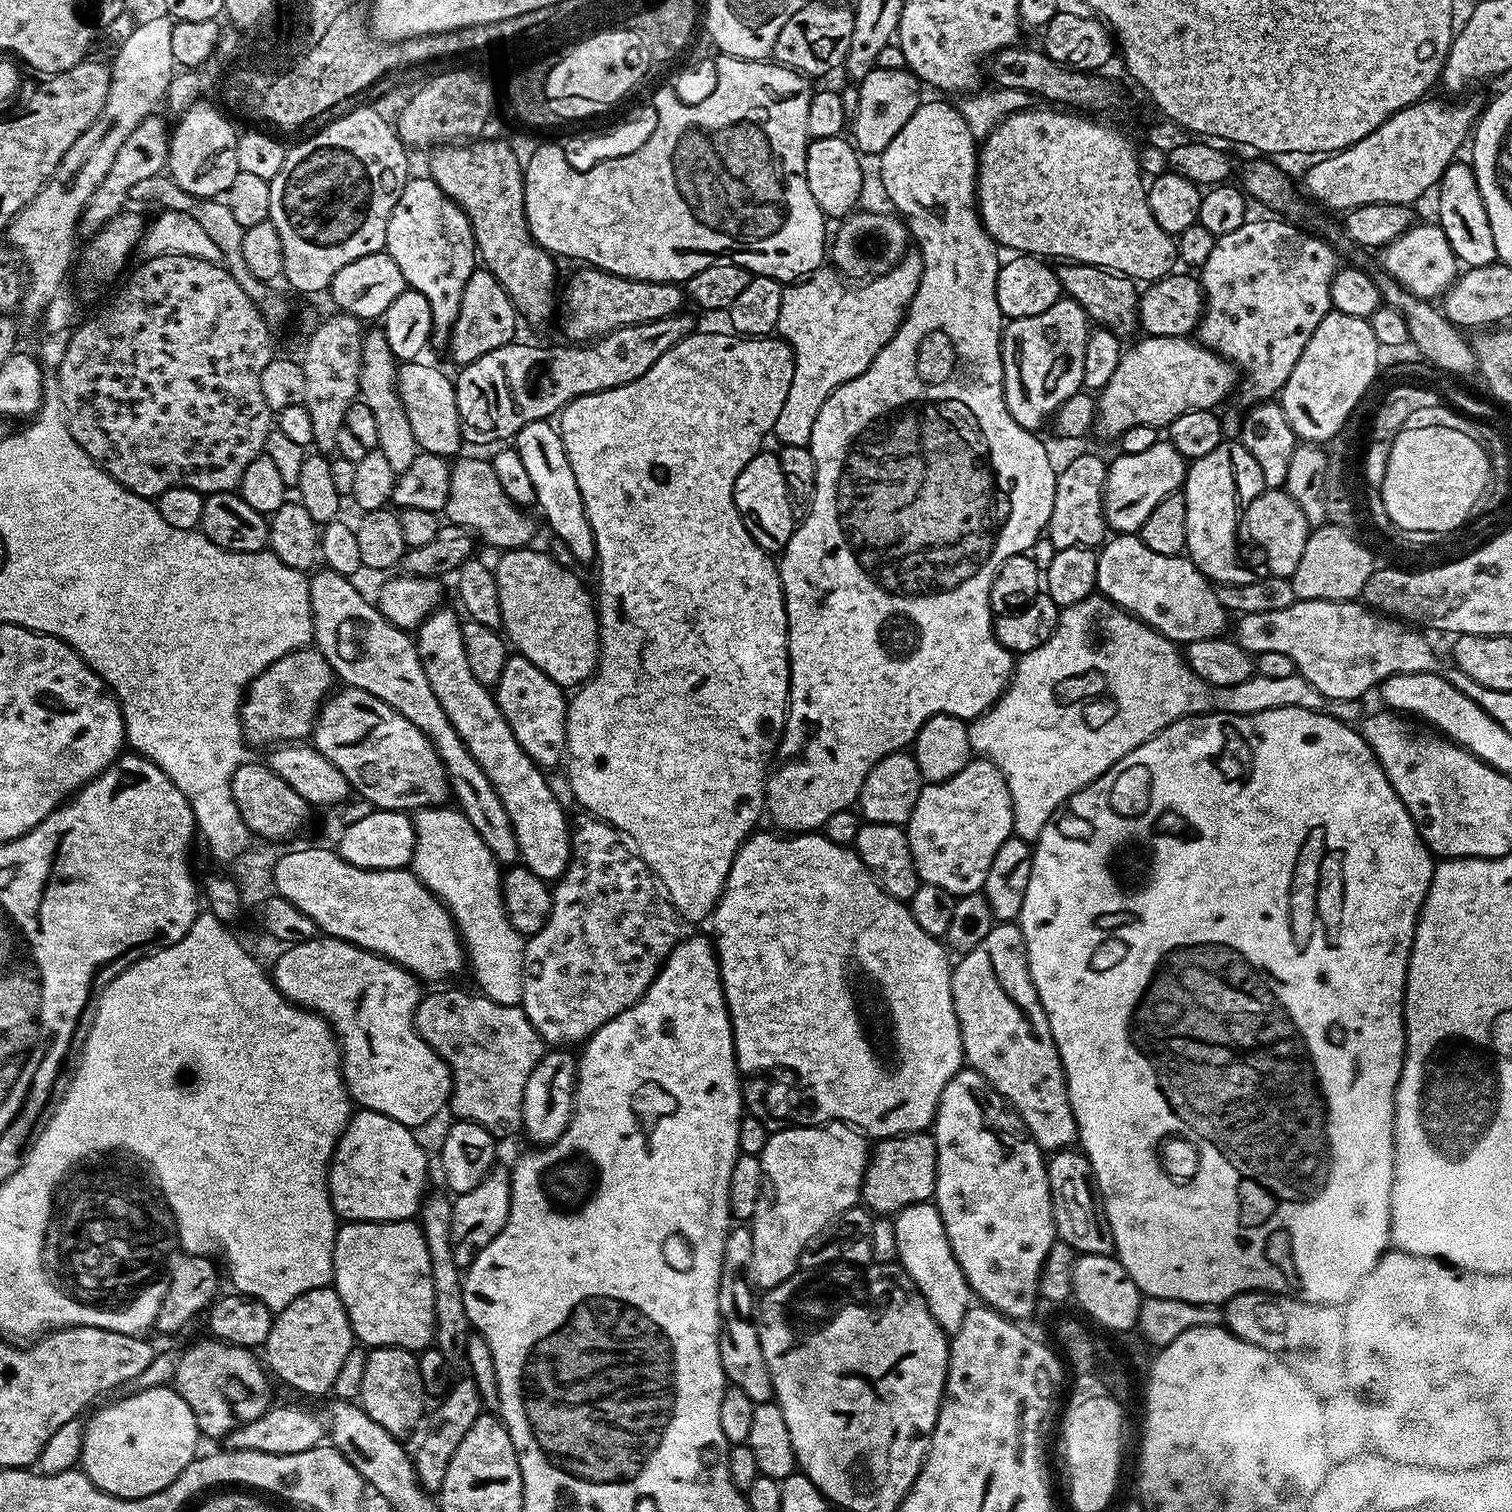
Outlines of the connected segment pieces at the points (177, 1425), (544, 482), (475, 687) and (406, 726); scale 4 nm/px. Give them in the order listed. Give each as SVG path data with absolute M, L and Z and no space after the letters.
M175 1387L143 1389L133 1396L120 1396L113 1404L100 1408L84 1424L84 1443L81 1446L79 1463L82 1470L104 1492L118 1498L146 1498L146 1494L154 1494L182 1470L186 1470L188 1463L196 1459L198 1449L196 1443L201 1443L202 1437L198 1426L194 1422L194 1413L190 1406L176 1393Z
M551 419L530 422L518 430L514 447L522 458L522 466L526 466L530 474L536 495L535 507L544 511L544 520L553 532L551 535L570 546L570 554L574 554L577 565L591 565L596 558L594 530L590 530L582 494L578 490L578 478L574 478L574 470L570 470L570 458L566 458L559 427Z
M441 606L415 629L414 639L422 670L426 670L426 682L430 682L430 690L434 690L434 698L442 702L446 718L450 718L466 750L474 754L478 766L482 766L486 778L490 778L490 786L494 786L502 798L506 814L510 814L523 867L546 882L559 880L572 857L572 828L564 813L567 812L565 805L558 802L545 769L535 764L522 750L518 738L514 738L514 730L510 730L502 710L496 705L489 685L474 678L470 662L466 662L461 617L456 617L447 606Z
M341 687L333 691L328 699L320 705L320 715L316 717L316 723L312 726L311 743L323 754L342 774L346 774L349 786L353 793L364 800L369 800L371 807L385 812L408 812L433 806L444 806L450 800L450 783L448 771L436 752L436 747L422 734L410 718L398 714L386 702L374 698L361 688Z

